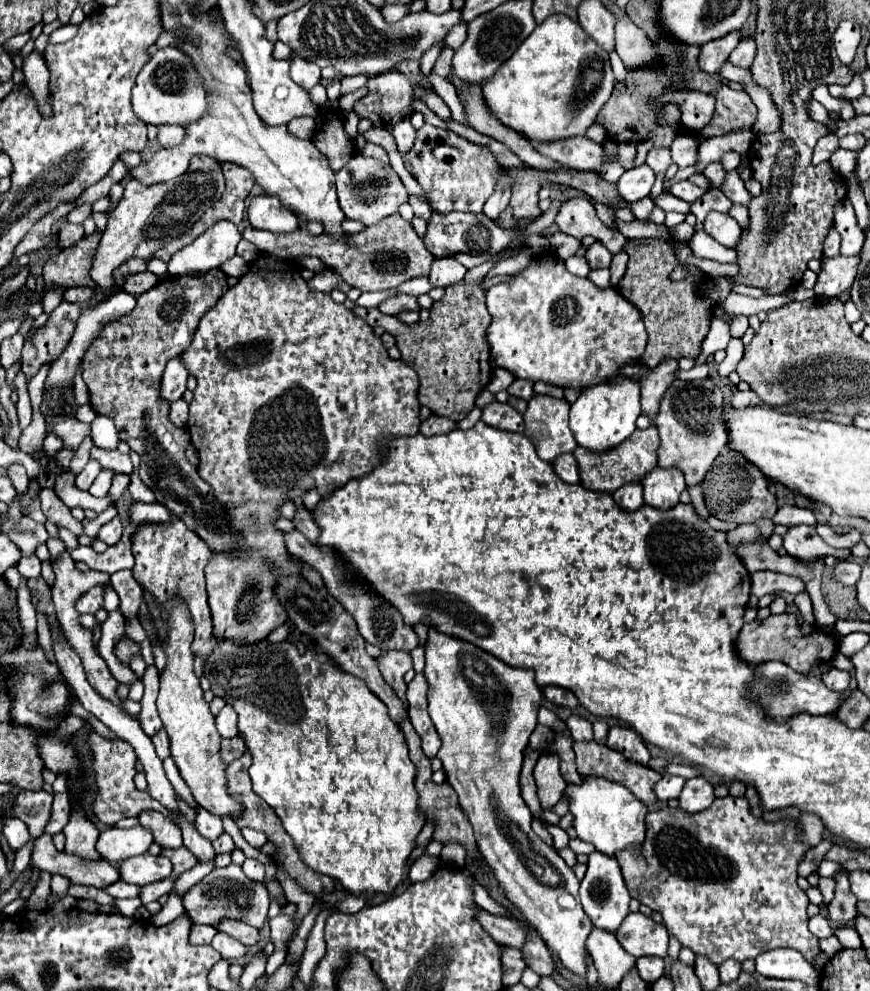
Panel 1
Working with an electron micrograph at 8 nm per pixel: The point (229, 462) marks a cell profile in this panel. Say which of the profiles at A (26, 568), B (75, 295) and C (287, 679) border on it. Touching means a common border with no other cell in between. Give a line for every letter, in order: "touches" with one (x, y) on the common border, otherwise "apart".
A: apart
B: apart
C: touches (241, 643)

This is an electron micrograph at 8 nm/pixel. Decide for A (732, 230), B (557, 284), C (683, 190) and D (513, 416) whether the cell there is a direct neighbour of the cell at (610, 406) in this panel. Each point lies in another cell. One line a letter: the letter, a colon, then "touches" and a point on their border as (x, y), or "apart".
A: apart
B: touches (601, 383)
C: apart
D: apart

